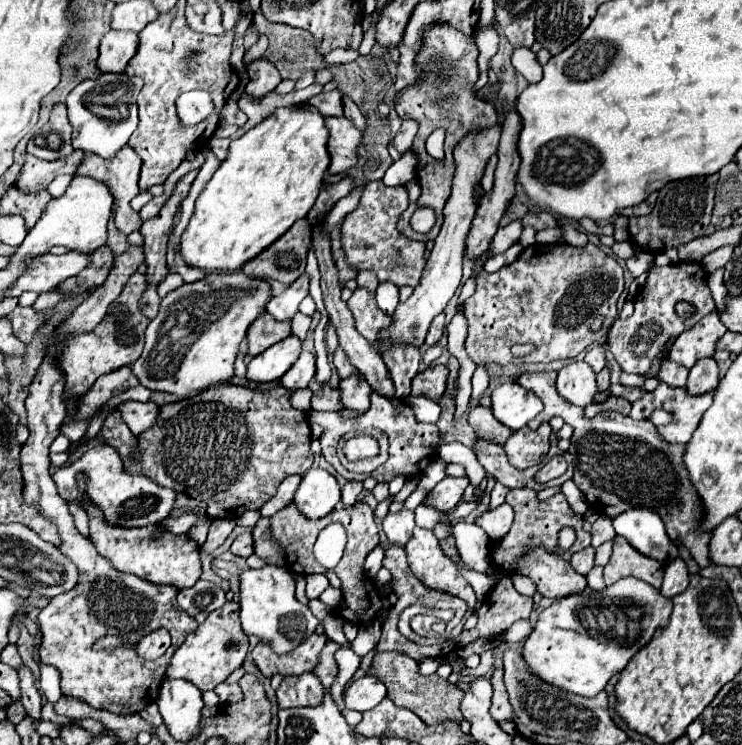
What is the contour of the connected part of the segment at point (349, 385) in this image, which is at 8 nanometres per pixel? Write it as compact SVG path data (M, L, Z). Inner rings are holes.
M352 373L346 379L340 379L340 391L342 391L342 403L346 409L354 411L368 411L370 407L370 385L360 373Z

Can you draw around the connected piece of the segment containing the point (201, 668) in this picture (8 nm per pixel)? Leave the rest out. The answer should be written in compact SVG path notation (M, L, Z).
M226 601L224 607L212 611L208 619L202 625L198 625L198 629L190 633L186 641L176 649L164 677L186 679L202 691L212 691L216 685L226 681L226 677L244 663L248 653L248 637L240 627L238 611L240 609L234 601Z

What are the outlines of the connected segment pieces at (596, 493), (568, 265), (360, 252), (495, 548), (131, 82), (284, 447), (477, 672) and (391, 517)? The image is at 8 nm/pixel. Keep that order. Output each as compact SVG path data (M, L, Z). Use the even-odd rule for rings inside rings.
M522 373L512 379L524 389L536 393L544 403L542 413L538 413L528 427L538 429L538 419L550 419L560 415L564 423L574 427L570 455L574 463L572 481L584 493L590 509L598 515L610 519L618 517L622 511L634 507L648 507L656 511L666 527L666 533L672 541L680 541L692 553L700 567L712 565L708 561L708 541L712 533L700 533L698 527L702 521L702 505L694 485L688 479L688 473L682 463L686 445L670 445L658 433L656 427L646 421L634 421L622 417L620 413L600 413L594 419L582 417L582 407L574 407L556 393L556 373ZM542 415L542 417L540 417Z
M530 245L514 263L496 273L482 271L478 275L474 295L464 301L464 317L468 321L466 353L474 363L506 365L514 363L510 353L514 343L534 343L534 361L538 363L574 359L588 345L606 337L616 319L616 303L622 291L622 267L596 245ZM598 315L604 317L604 325L594 333L588 325Z
M372 181L364 187L364 193L360 197L360 203L358 207L346 215L344 219L344 225L342 225L342 247L346 247L346 261L358 269L358 271L374 271L378 281L392 281L396 287L402 287L402 285L412 285L416 287L418 279L420 279L420 273L426 265L426 259L424 259L424 253L426 253L426 245L420 243L420 241L412 241L408 237L404 237L398 229L396 229L396 223L400 219L400 213L408 207L408 193L406 193L406 187L386 187L382 181Z
M514 489L506 497L510 497L510 505L514 509L514 523L512 523L510 533L502 541L492 545L490 559L492 559L492 567L496 571L512 573L516 569L516 561L520 559L520 553L524 553L532 545L542 545L548 551L556 551L558 549L558 533L560 533L562 527L572 527L576 531L576 541L566 551L566 559L570 559L572 553L576 553L576 551L590 545L590 533L582 529L584 519L570 511L568 501L566 501L566 497L562 493L558 493L558 495L554 495L554 497L546 499L546 501L538 501L536 491L532 491L532 489Z
M100 75L98 79L88 79L80 83L68 95L68 119L72 125L72 147L98 157L114 157L130 139L138 125L136 97L142 89L140 79L128 75Z
M220 383L190 399L176 403L176 415L168 417L168 405L160 407L158 423L144 431L138 439L130 433L126 423L120 419L120 413L114 411L108 415L100 439L106 445L118 449L124 469L128 473L140 473L152 477L162 487L186 493L192 499L204 501L208 505L210 519L238 519L246 509L260 509L278 489L284 477L304 475L314 461L310 451L310 427L308 411L300 411L290 405L290 391L282 385L276 385L270 391L254 391L246 385L228 385ZM142 447L142 459L132 459L132 449Z
M494 648L480 655L481 661L477 669L465 668L461 669L458 673L452 672L452 675L450 675L450 683L456 683L460 679L460 676L471 674L472 676L479 677L491 672L495 661L495 649L497 650L497 648Z
M402 509L398 513L388 513L382 523L382 529L384 529L388 541L400 543L400 545L406 545L406 541L412 537L414 527L416 527L414 511L408 511L408 509Z

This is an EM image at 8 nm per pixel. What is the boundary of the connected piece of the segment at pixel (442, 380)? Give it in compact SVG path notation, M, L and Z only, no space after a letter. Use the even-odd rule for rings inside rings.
M444 365L428 367L424 373L418 373L412 381L412 395L424 395L438 401L446 389L448 369Z

